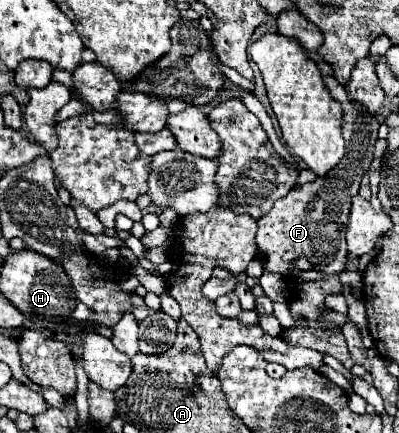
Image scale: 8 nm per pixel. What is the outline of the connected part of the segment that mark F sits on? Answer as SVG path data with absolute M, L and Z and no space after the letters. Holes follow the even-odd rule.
M309 53L305 55L317 63L321 77L325 81L325 87L329 89L329 95L341 103L343 109L343 139L345 139L345 161L331 169L325 177L315 179L313 183L297 185L289 195L281 197L275 201L273 209L263 215L257 225L257 235L255 235L255 245L261 251L265 259L265 271L267 273L277 273L289 283L289 311L295 319L295 325L289 329L281 329L279 337L287 345L299 345L299 347L309 347L313 351L319 351L323 355L333 355L339 363L345 363L349 359L349 351L343 339L343 333L339 331L337 325L323 327L319 323L321 313L327 309L325 307L325 297L331 293L341 293L343 285L339 281L339 273L345 269L347 263L347 247L345 247L345 229L349 221L349 209L351 209L351 199L359 191L361 177L369 169L373 161L373 147L377 141L377 129L379 129L379 119L377 115L369 113L367 109L361 109L357 101L353 101L347 93L347 89L333 77L333 71L325 61L321 61L319 53ZM299 257L307 257L309 263L313 265L315 271L319 271L323 277L315 281L299 281L301 275L295 275L291 271L291 263L297 261ZM305 319L307 325L299 325L297 321Z

